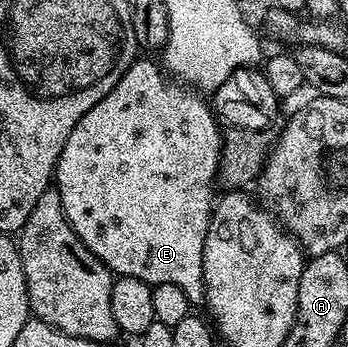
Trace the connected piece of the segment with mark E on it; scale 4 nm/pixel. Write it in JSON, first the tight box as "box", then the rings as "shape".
{"box":[53,57,223,304],"shape":[[[140,57],[123,73],[121,80],[117,80],[115,87],[100,102],[93,104],[93,108],[89,108],[89,112],[85,112],[85,116],[81,116],[77,128],[73,128],[73,132],[69,132],[69,140],[65,140],[65,148],[61,148],[61,156],[55,165],[53,186],[59,191],[64,216],[67,217],[73,232],[83,241],[85,248],[93,256],[104,262],[113,275],[136,278],[142,282],[148,282],[152,287],[157,284],[177,284],[177,288],[181,288],[181,292],[185,292],[185,296],[191,303],[199,304],[205,298],[203,289],[205,236],[211,223],[213,203],[217,198],[217,193],[215,194],[214,188],[211,187],[211,181],[216,181],[219,172],[223,134],[212,107],[208,103],[207,106],[203,103],[204,95],[202,93],[172,80],[166,69],[156,59],[156,63],[151,59],[154,57],[143,57]]]}

